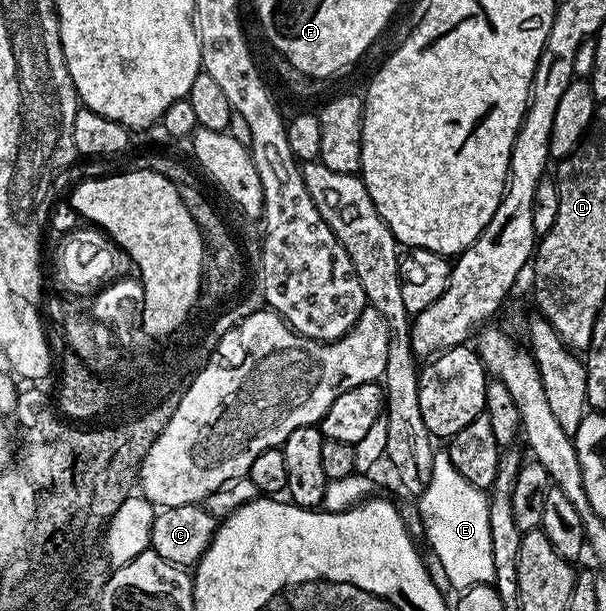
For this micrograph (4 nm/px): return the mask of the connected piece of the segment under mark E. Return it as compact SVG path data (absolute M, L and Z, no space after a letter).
M440 449L433 457L433 476L429 487L418 497L420 502L420 521L414 515L408 515L406 522L408 530L418 535L424 526L424 535L428 538L430 551L442 561L443 568L450 579L453 589L463 589L482 585L494 584L494 553L490 553L490 513L488 512L489 496L481 488L470 485L458 469L454 469L454 461L450 461L447 450Z

